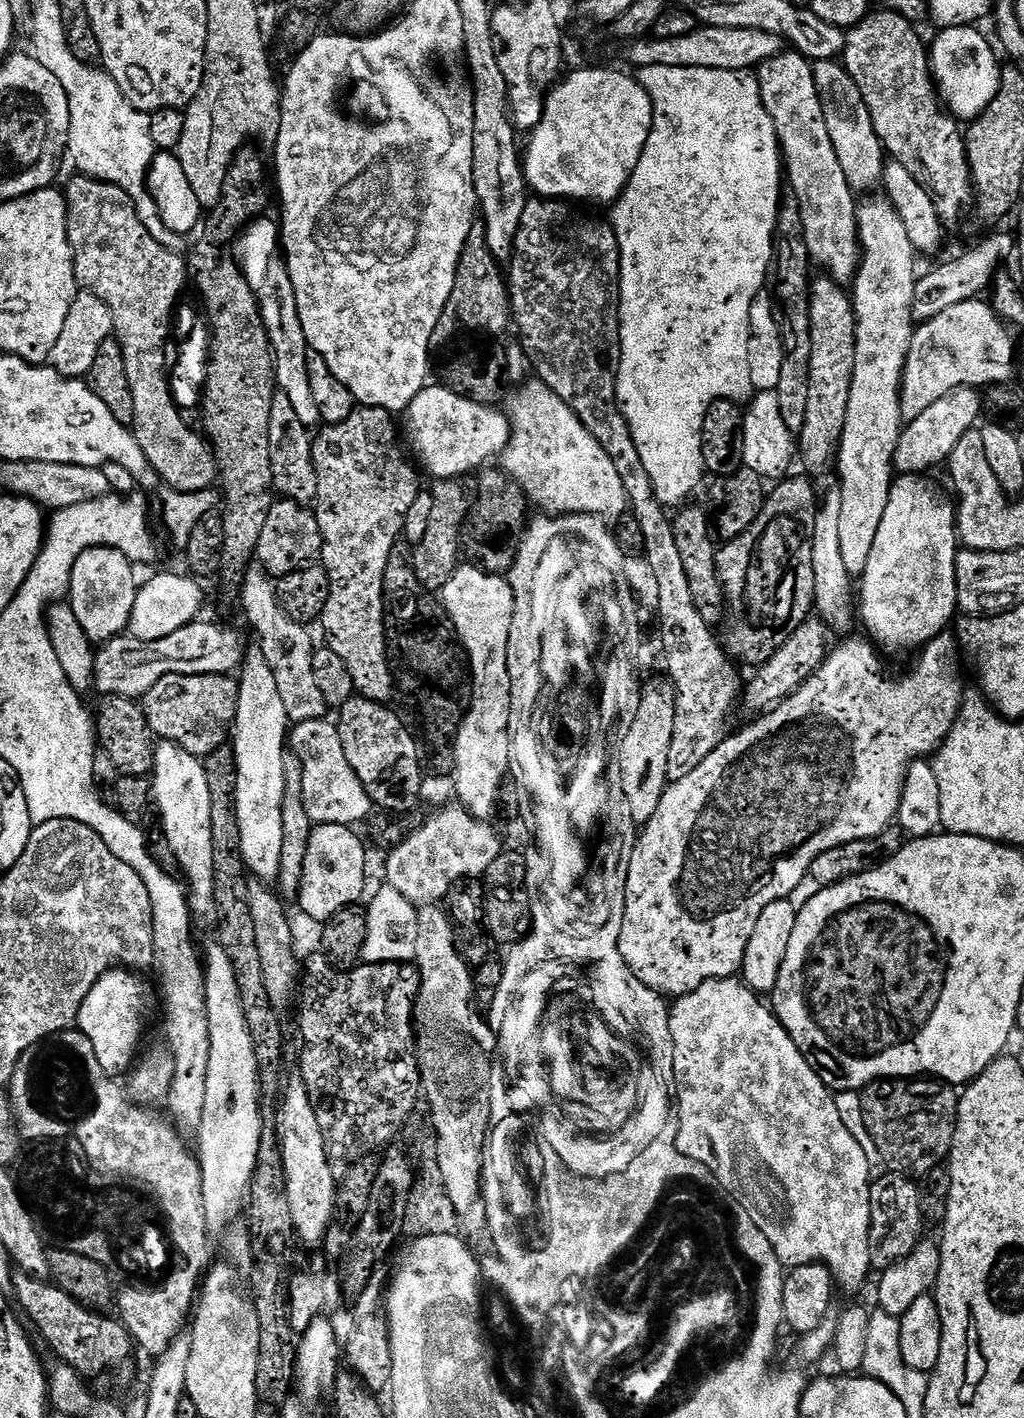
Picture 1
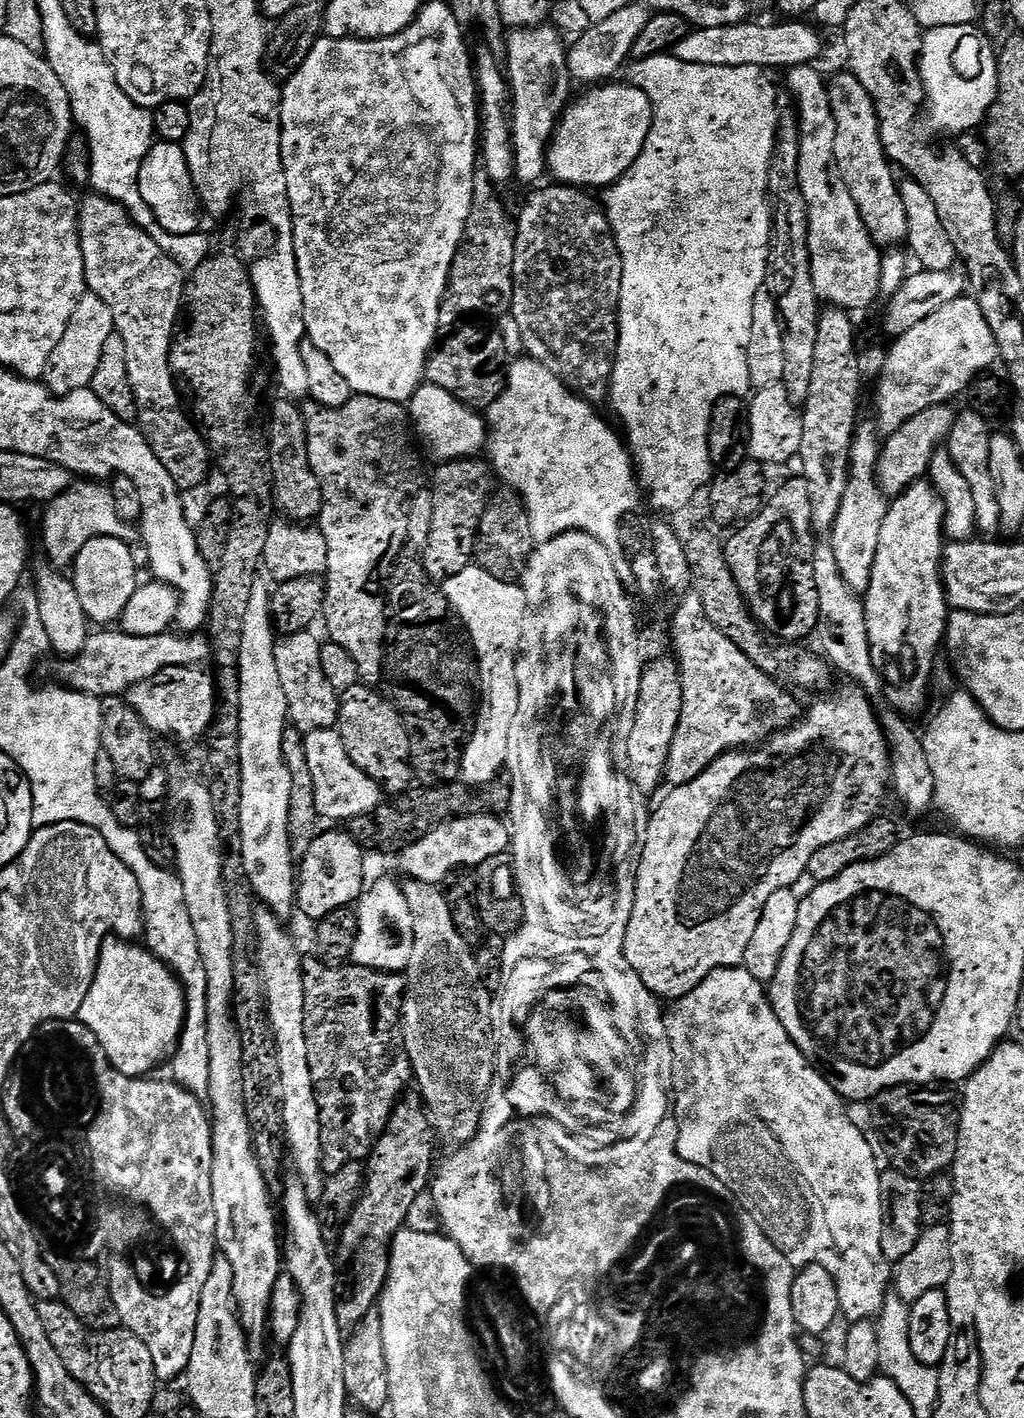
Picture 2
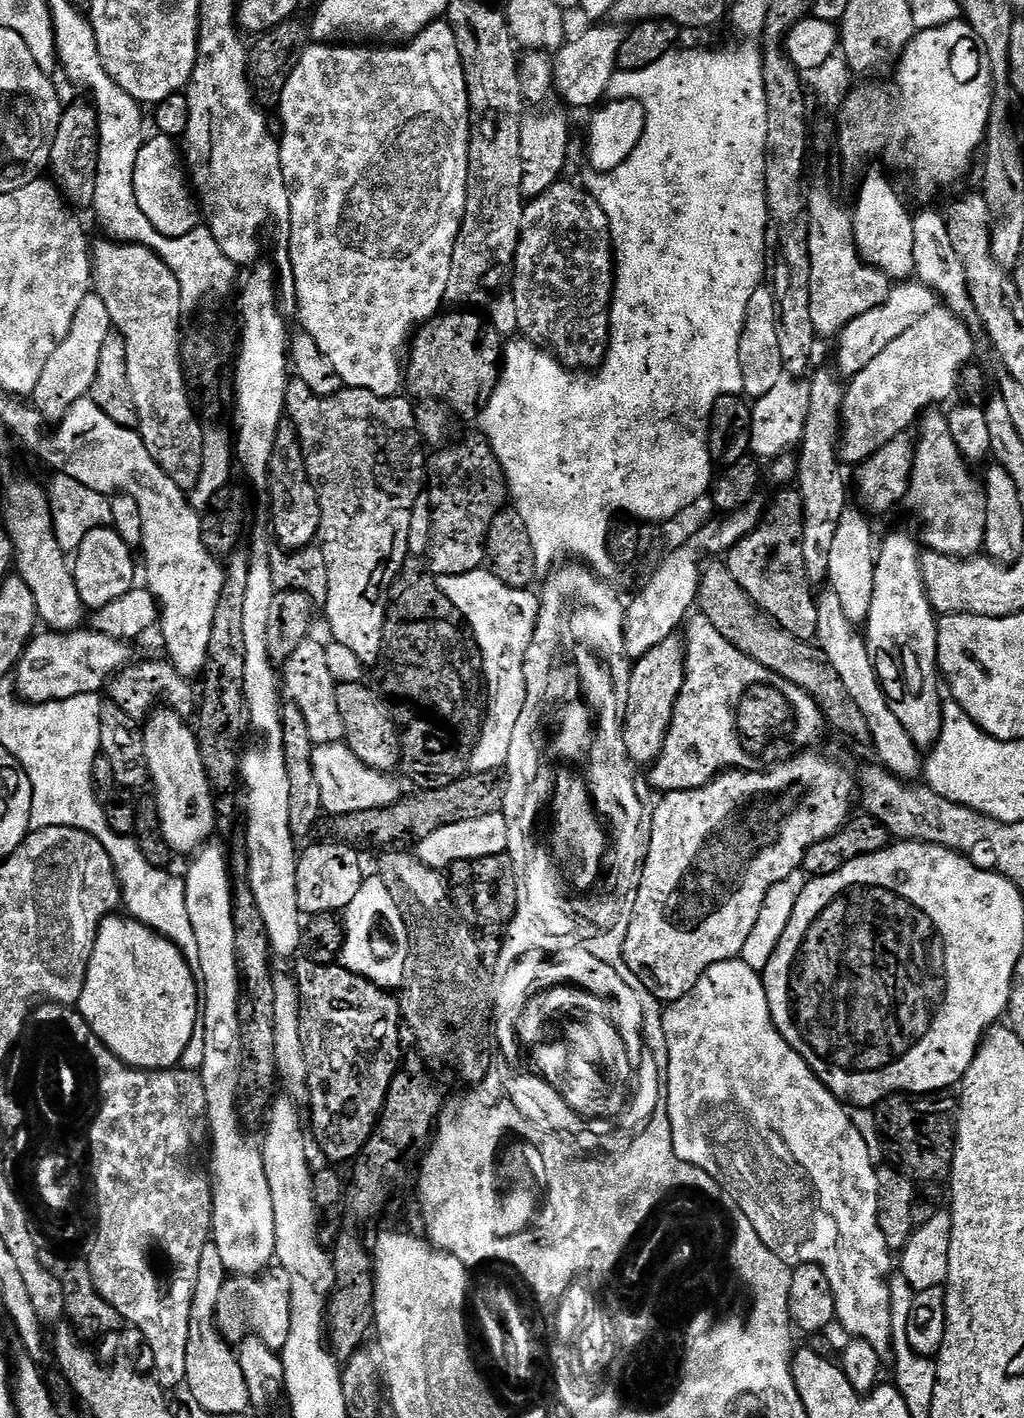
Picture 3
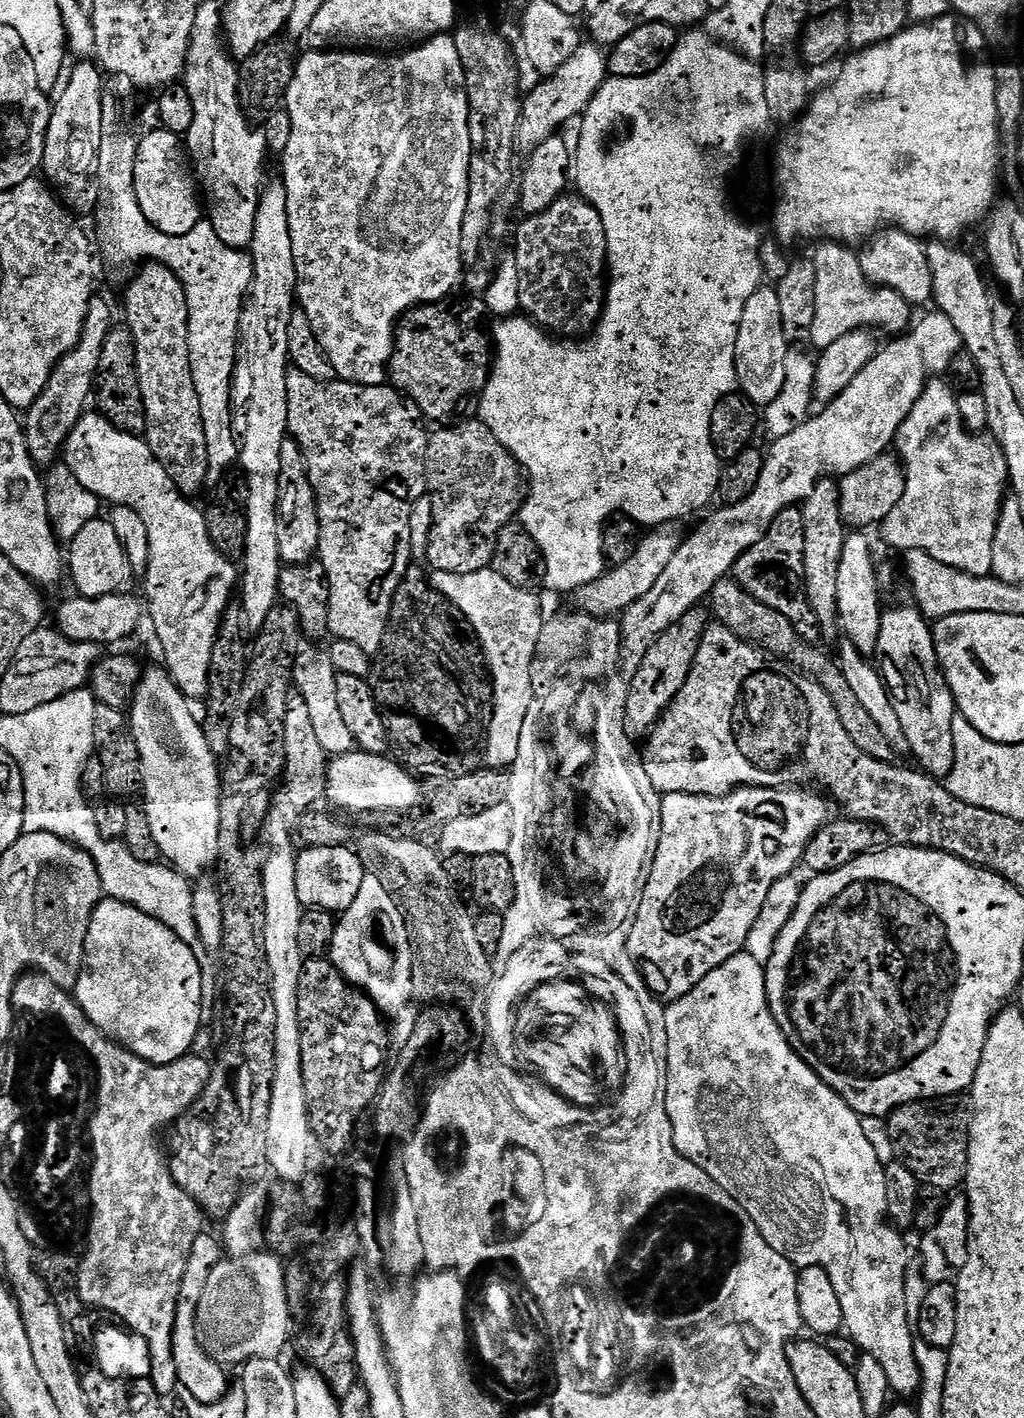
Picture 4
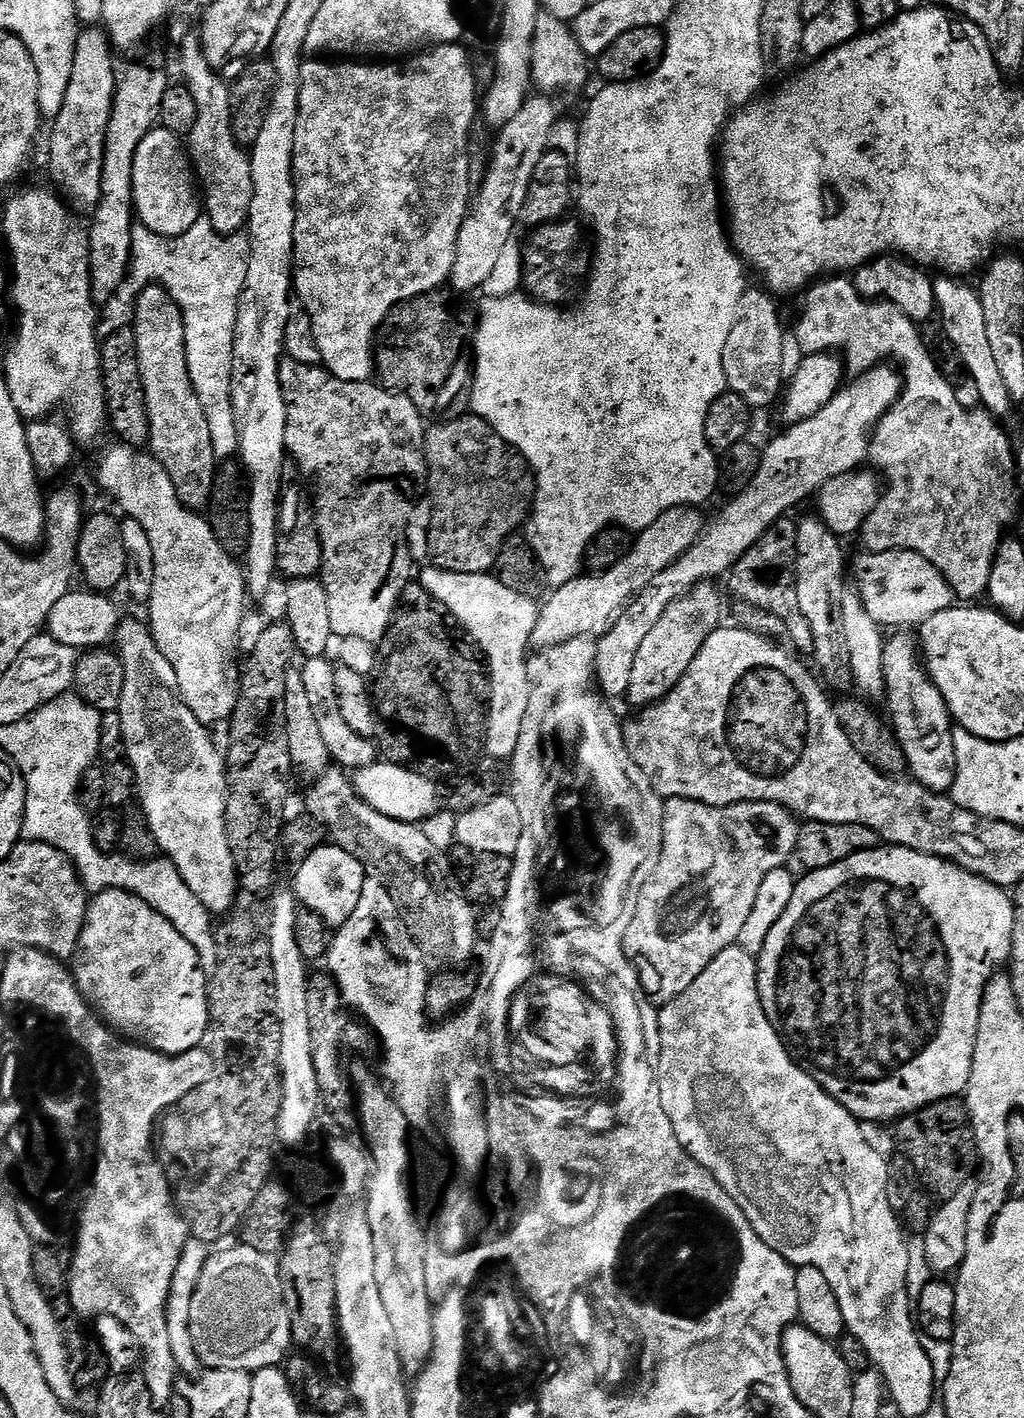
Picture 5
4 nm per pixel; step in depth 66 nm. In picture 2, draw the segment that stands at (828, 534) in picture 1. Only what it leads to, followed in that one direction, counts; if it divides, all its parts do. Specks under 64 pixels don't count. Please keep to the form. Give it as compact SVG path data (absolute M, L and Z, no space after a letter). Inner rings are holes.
M831 543L815 545L810 574L818 590L818 622L814 636L815 639L820 639L819 651L839 675L841 672L842 675L849 676L852 679L849 681L855 682L864 689L865 693L873 694L872 692L882 688L882 681L870 654L864 601L850 586L846 586L846 578L842 578L842 572L838 570L838 562L834 562Z

